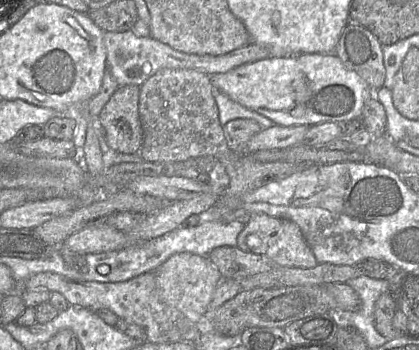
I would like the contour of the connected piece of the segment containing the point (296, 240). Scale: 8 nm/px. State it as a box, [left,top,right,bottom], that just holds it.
[237,214,318,268]

